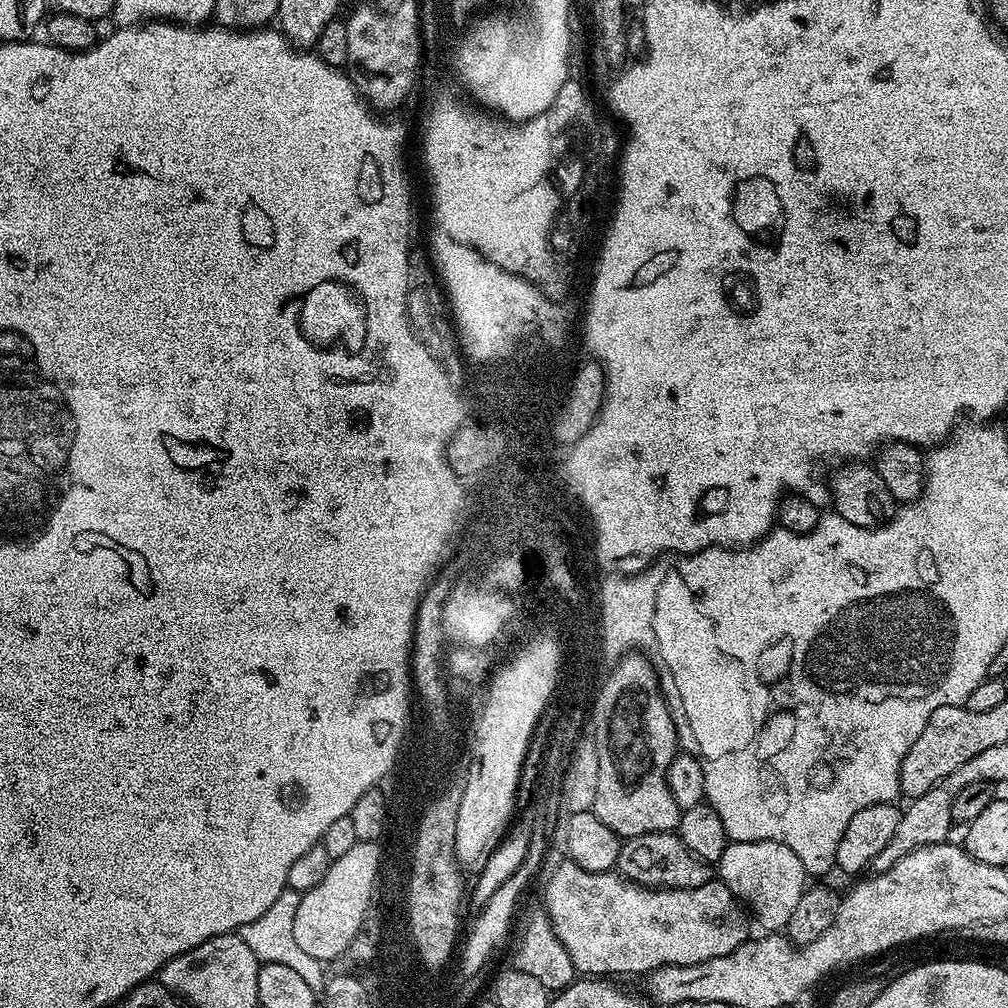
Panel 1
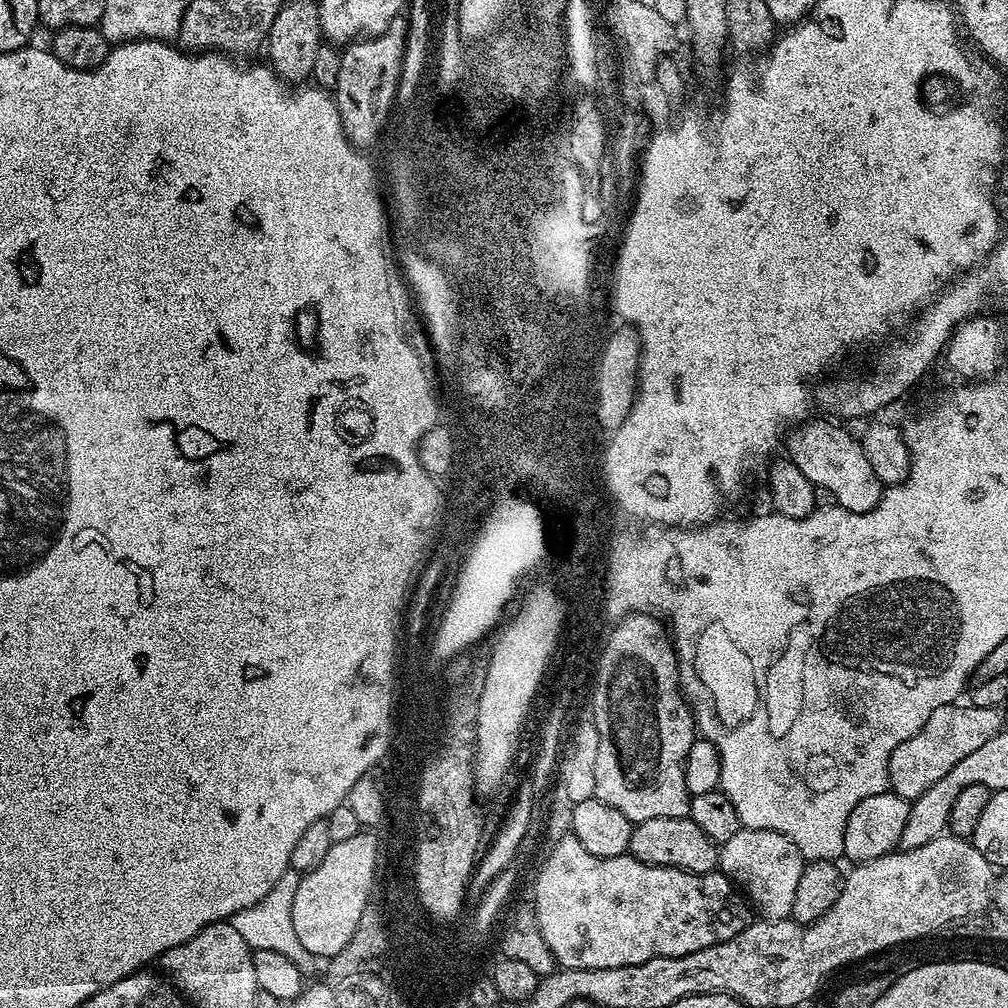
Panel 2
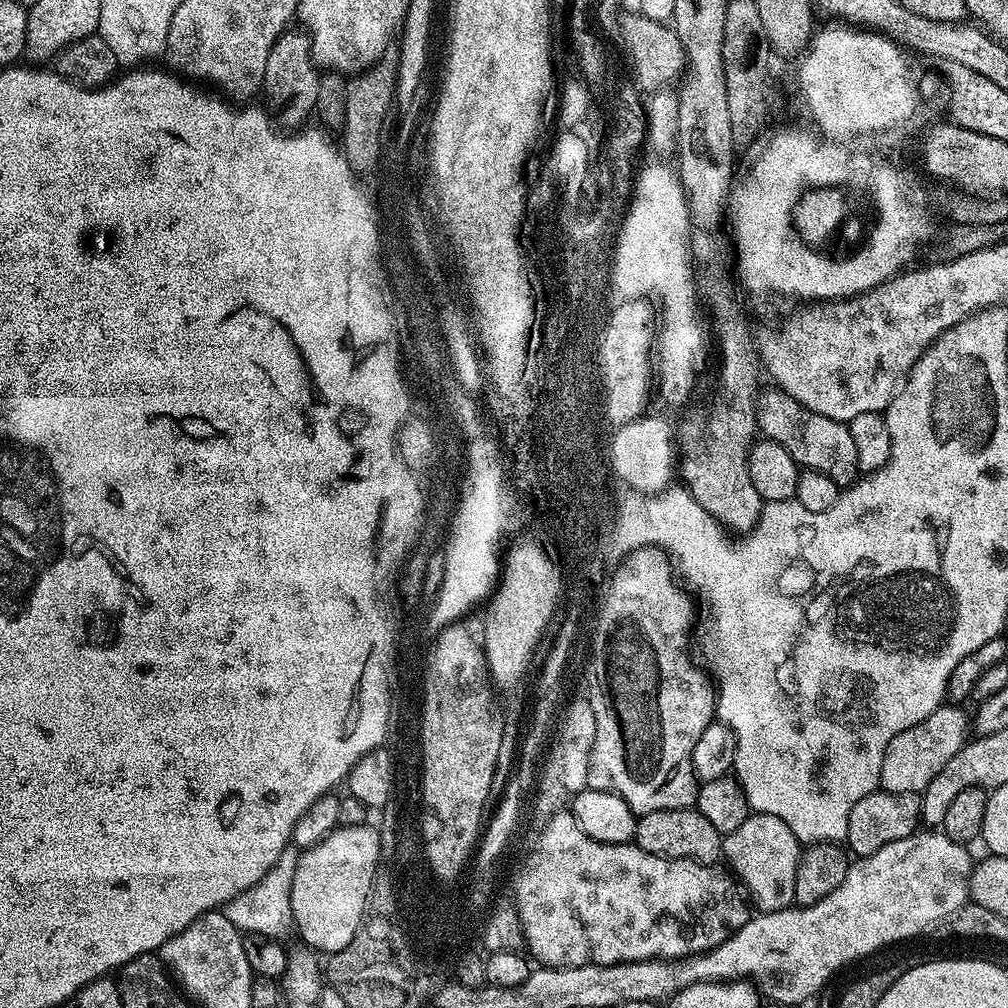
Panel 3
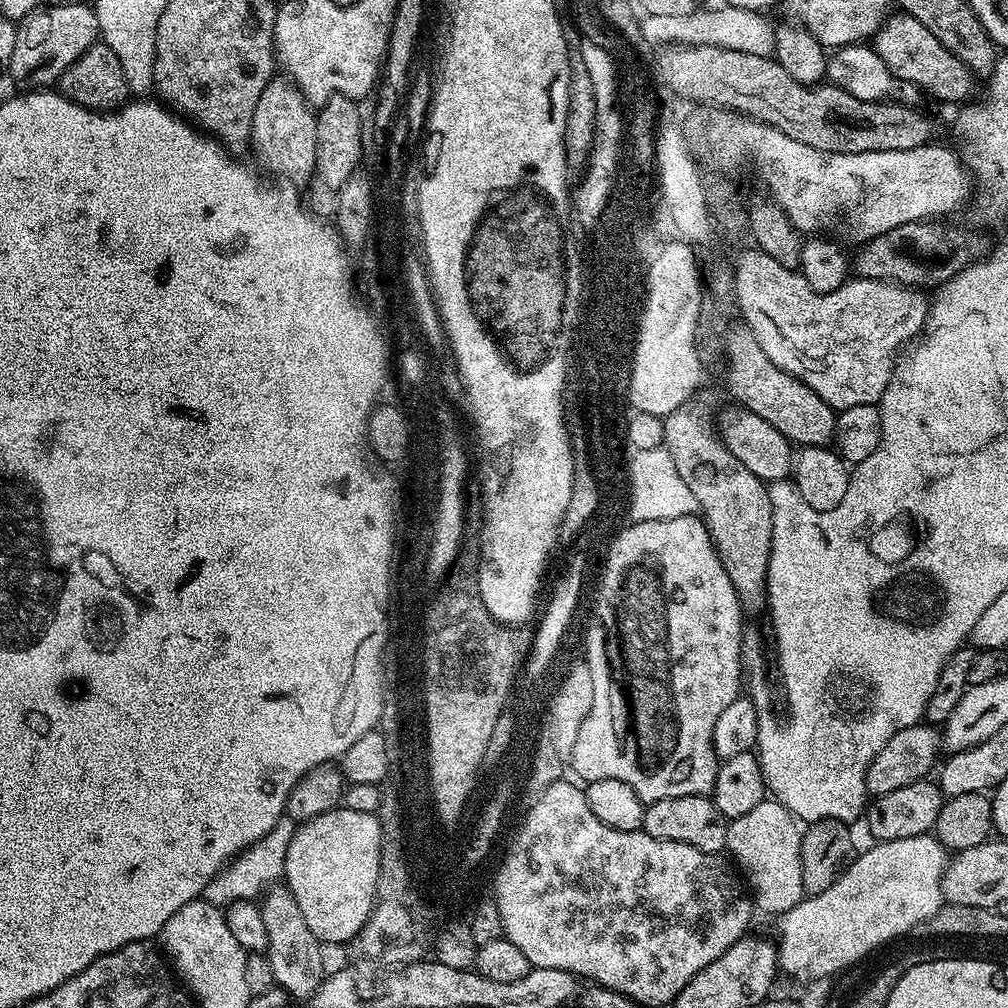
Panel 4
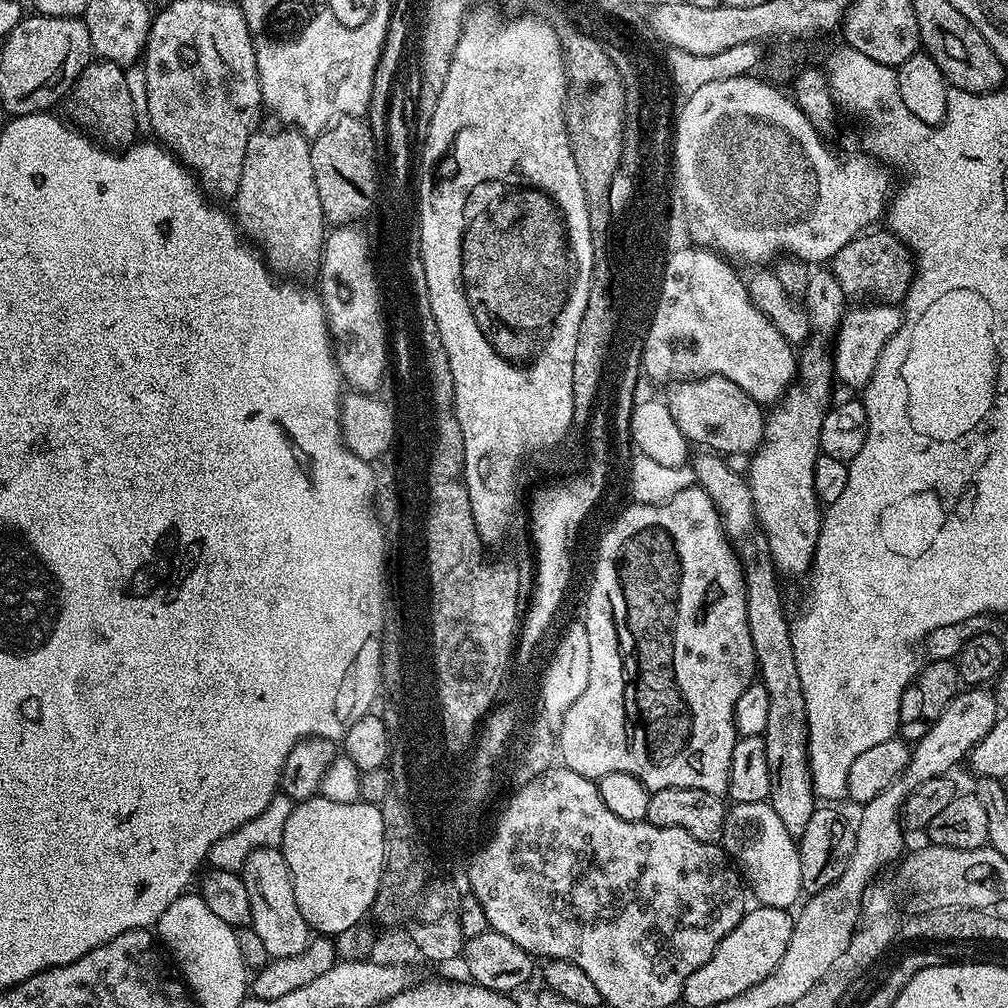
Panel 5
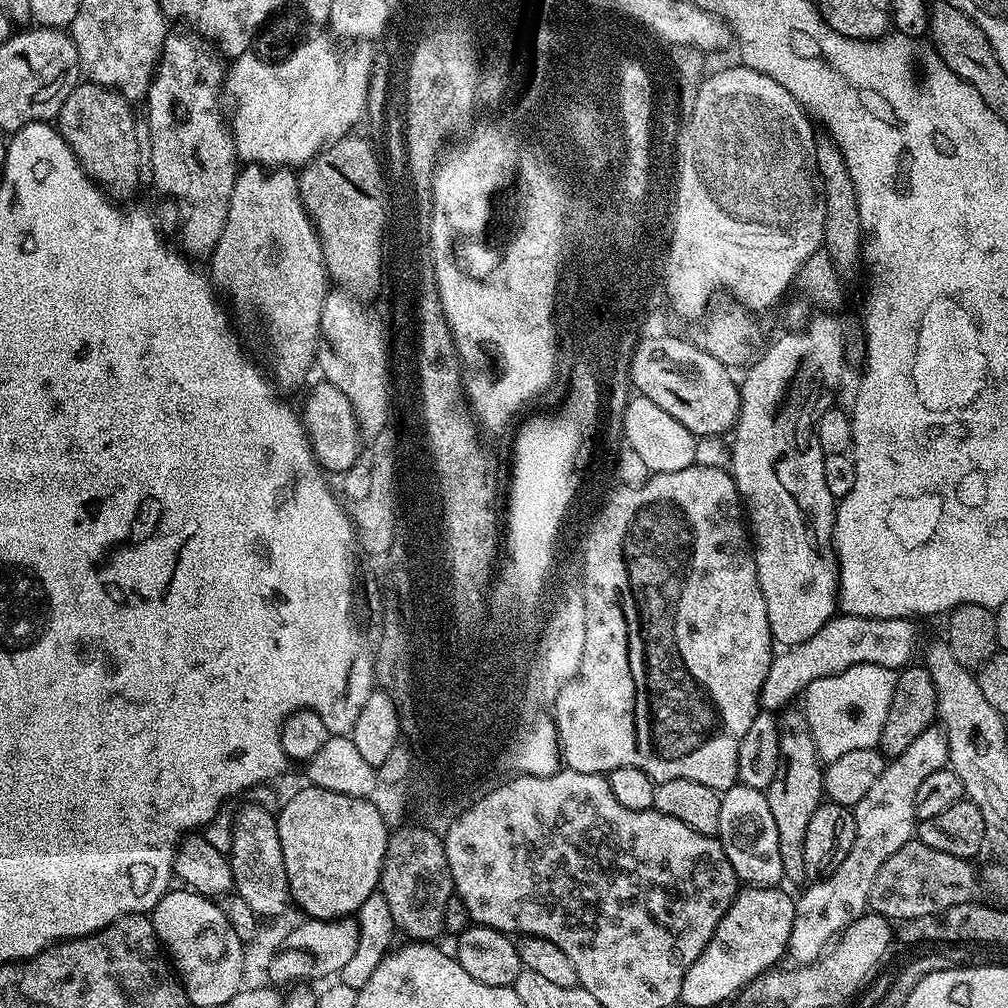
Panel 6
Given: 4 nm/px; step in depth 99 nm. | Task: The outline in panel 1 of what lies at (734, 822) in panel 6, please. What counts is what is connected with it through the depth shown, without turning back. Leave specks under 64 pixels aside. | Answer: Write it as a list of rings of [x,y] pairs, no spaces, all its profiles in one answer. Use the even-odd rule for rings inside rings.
[[[759,840],[758,842],[729,843],[727,850],[722,854],[722,858],[718,862],[718,876],[722,883],[736,895],[737,900],[747,905],[747,907],[750,909],[750,912],[750,907],[752,907],[753,913],[751,912],[751,915],[754,917],[754,920],[754,915],[756,915],[757,922],[760,923],[762,927],[764,927],[764,930],[787,929],[788,923],[790,922],[790,914],[794,914],[794,906],[798,906],[798,898],[802,898],[802,894],[804,893],[804,889],[806,887],[806,873],[804,867],[802,866],[802,862],[798,858],[798,854],[794,854],[794,850],[790,850],[790,846],[786,846],[785,844],[778,842],[777,840]]]

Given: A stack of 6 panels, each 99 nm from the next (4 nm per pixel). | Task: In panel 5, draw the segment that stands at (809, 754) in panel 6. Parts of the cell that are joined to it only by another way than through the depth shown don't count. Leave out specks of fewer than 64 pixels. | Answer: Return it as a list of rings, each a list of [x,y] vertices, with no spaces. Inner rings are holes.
[[[711,450],[693,455],[690,460],[690,469],[695,476],[695,483],[716,504],[720,512],[720,520],[724,524],[724,532],[728,535],[732,549],[740,560],[744,571],[744,589],[746,590],[746,618],[750,626],[750,642],[754,642],[756,651],[756,666],[758,680],[766,686],[768,705],[766,706],[766,726],[764,727],[764,741],[766,742],[766,766],[770,774],[770,794],[767,803],[771,804],[774,814],[782,818],[782,826],[790,835],[799,837],[802,830],[806,830],[806,822],[810,822],[810,814],[814,814],[818,807],[818,797],[812,790],[812,775],[808,765],[808,715],[806,714],[806,698],[802,694],[802,678],[798,678],[798,666],[794,662],[794,650],[792,649],[792,629],[789,617],[784,617],[784,600],[780,597],[780,584],[776,564],[772,561],[770,546],[766,542],[766,534],[760,529],[760,523],[756,520],[754,510],[754,498],[748,485],[747,479],[740,476],[731,468],[729,461],[723,455]]]

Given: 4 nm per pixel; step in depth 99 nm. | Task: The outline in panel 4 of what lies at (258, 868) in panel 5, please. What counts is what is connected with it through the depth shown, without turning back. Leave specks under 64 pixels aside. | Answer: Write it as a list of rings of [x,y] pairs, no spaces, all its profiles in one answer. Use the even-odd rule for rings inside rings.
[[[272,886],[264,892],[258,907],[262,914],[262,922],[266,922],[266,955],[277,985],[283,988],[293,1001],[311,1001],[312,995],[320,989],[326,975],[324,956],[320,953],[320,941],[314,934],[310,934],[310,926],[306,926],[305,920],[302,919],[302,910],[298,910],[294,894],[286,886]]]

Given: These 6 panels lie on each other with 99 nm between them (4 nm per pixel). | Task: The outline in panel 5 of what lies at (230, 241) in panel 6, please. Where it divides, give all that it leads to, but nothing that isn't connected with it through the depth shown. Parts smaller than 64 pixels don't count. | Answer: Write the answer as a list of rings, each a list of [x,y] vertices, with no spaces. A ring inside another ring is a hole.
[[[261,127],[246,142],[242,182],[238,182],[234,197],[234,220],[264,257],[265,265],[273,273],[288,278],[291,272],[315,273],[319,269],[326,221],[322,198],[318,198],[318,186],[314,182],[314,169],[310,167],[309,137],[298,128],[276,127],[280,128]]]

